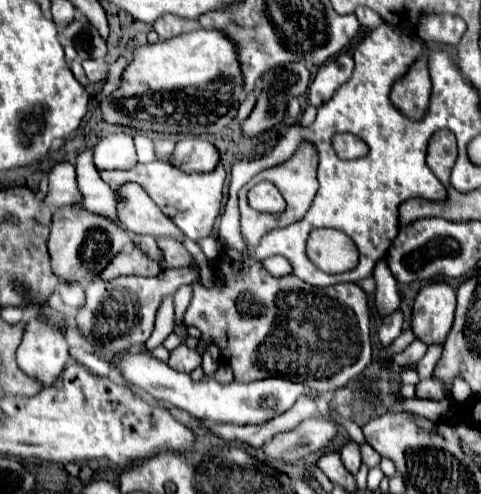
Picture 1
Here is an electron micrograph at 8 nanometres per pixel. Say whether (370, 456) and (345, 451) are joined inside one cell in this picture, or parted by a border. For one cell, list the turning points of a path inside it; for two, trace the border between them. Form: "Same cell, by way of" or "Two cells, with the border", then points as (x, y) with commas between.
Two cells, with the border (359, 446), (361, 452), (361, 459), (363, 460), (363, 463)

